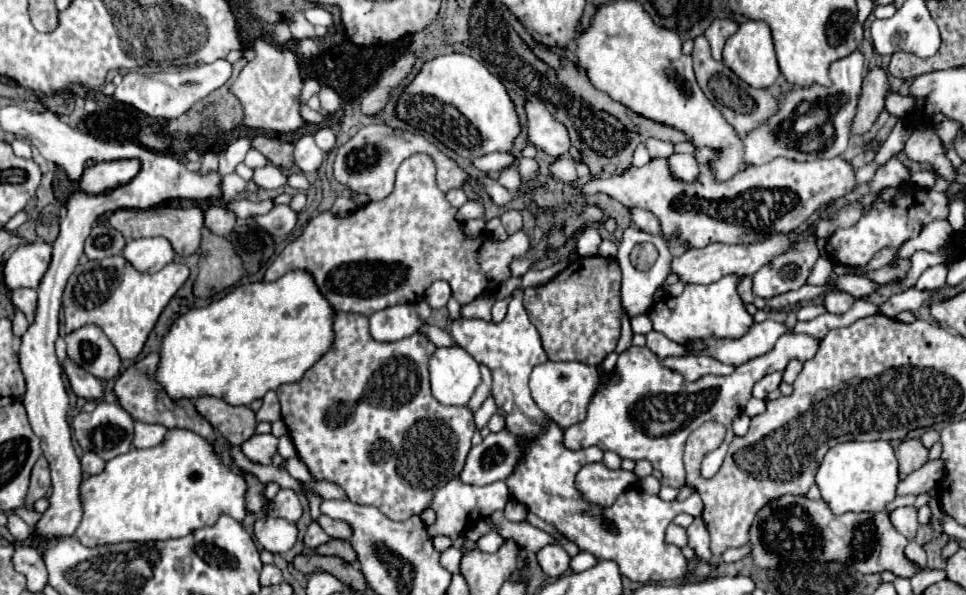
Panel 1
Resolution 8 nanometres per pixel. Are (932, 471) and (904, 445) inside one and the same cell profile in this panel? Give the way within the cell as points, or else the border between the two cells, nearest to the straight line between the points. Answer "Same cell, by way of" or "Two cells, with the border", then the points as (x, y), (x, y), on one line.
Two cells, with the border (900, 479), (906, 478), (911, 472), (918, 470), (919, 468), (921, 468), (921, 466), (924, 466), (928, 461)

